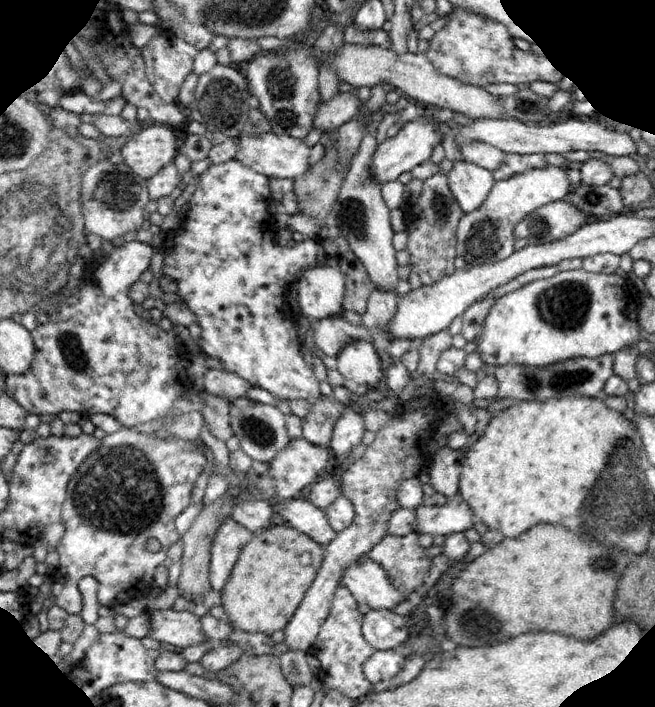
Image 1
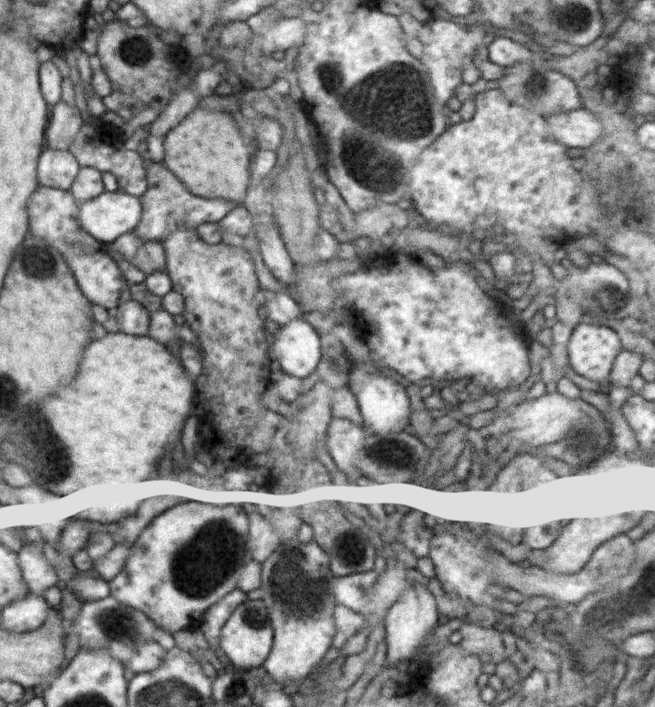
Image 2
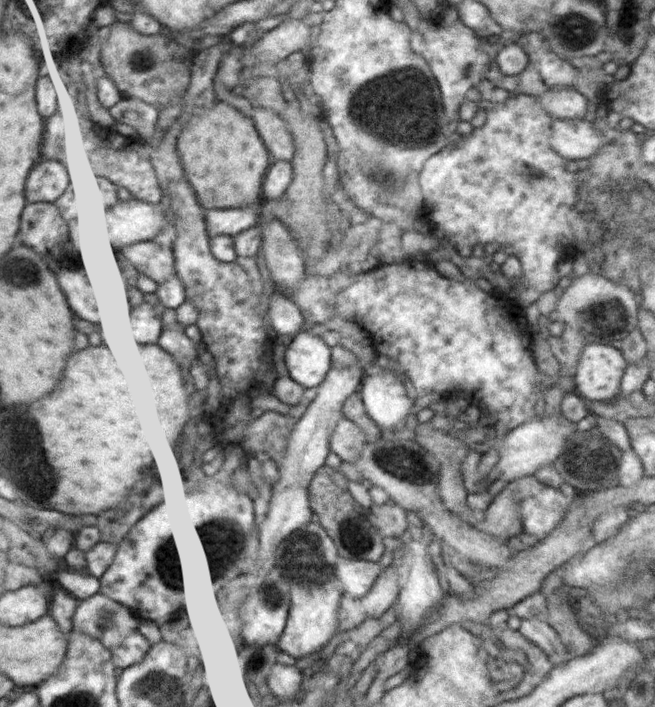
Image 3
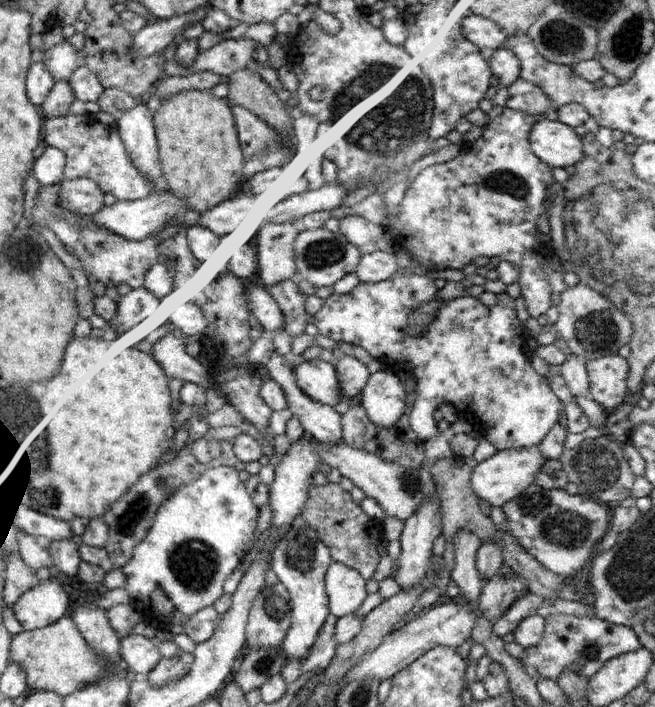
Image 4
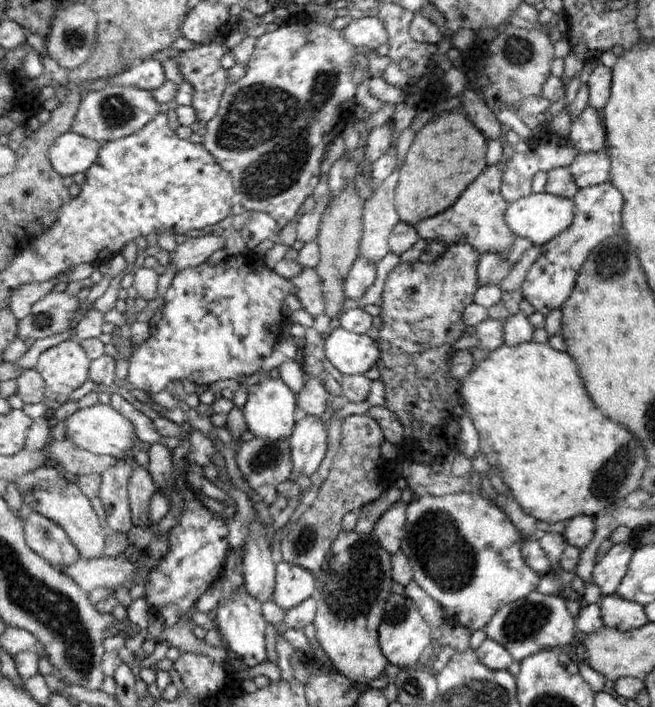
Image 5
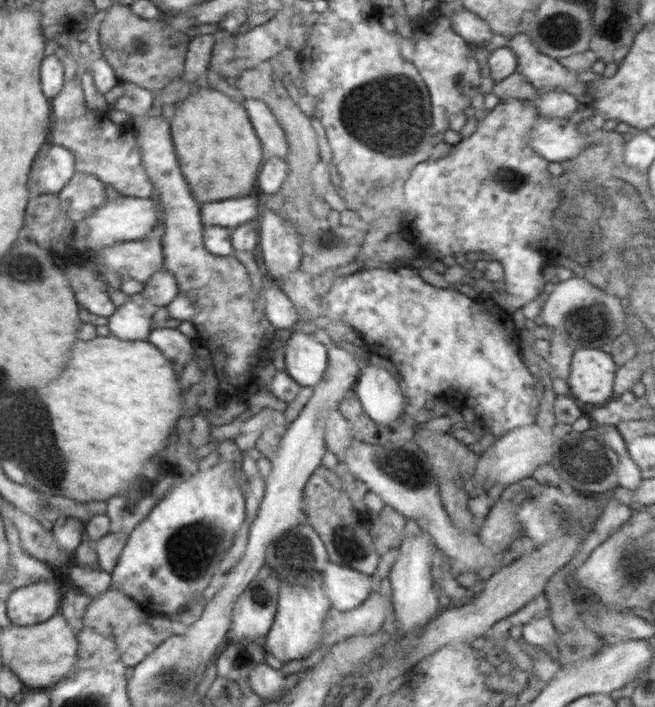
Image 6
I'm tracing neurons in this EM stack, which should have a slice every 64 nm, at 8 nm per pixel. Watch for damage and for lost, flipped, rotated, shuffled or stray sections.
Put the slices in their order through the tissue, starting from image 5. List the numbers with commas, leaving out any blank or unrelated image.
5, 2, 3, 6, 1, 4

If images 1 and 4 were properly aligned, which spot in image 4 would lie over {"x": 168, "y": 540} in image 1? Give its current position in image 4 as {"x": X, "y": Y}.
{"x": 306, "y": 108}

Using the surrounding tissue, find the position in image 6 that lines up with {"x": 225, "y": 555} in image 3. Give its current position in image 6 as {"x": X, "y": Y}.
{"x": 214, "y": 554}

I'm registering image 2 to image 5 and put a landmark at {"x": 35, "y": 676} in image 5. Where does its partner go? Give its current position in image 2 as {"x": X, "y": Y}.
{"x": 629, "y": 678}

